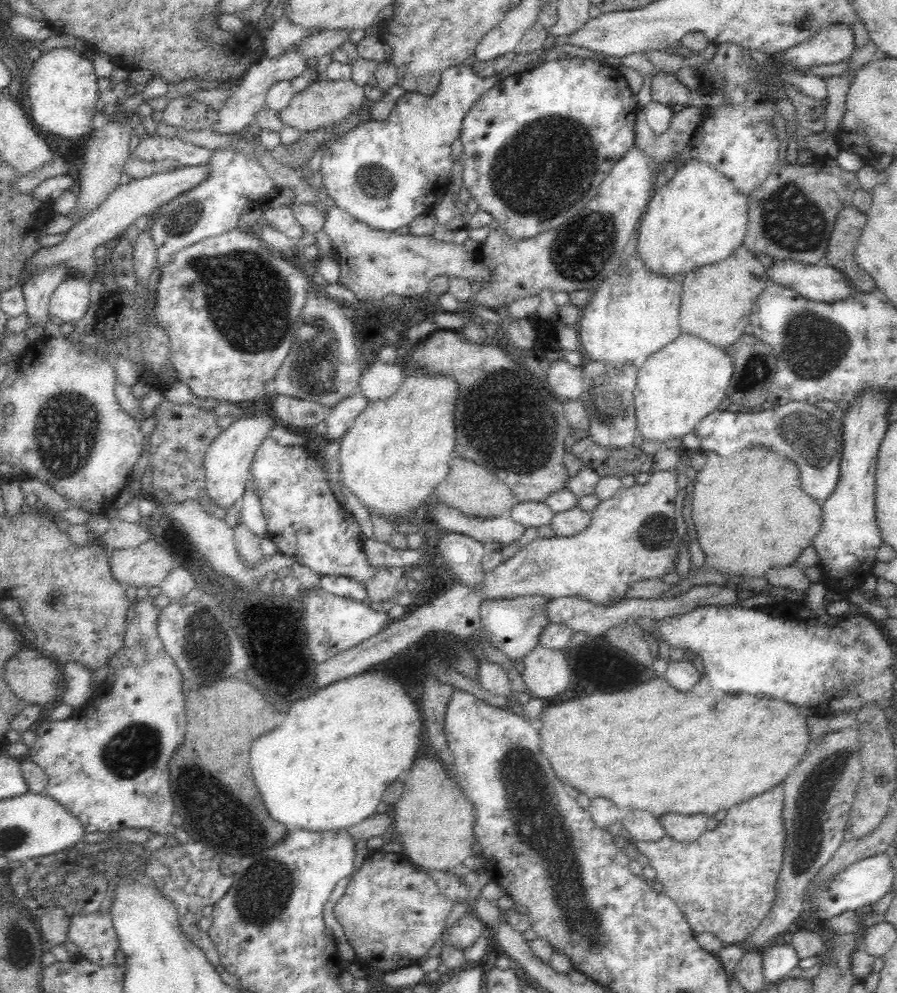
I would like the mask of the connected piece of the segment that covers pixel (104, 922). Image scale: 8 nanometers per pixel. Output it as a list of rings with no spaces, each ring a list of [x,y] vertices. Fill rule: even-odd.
[[[109,912],[72,915],[67,940],[76,944],[81,958],[104,967],[113,963],[114,952],[118,950]]]

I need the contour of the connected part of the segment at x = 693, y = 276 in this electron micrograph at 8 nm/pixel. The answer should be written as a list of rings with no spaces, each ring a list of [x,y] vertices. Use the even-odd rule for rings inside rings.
[[[742,244],[722,262],[696,268],[680,277],[683,287],[679,308],[681,333],[692,334],[723,349],[745,334],[754,303],[769,282],[766,266],[754,253]]]

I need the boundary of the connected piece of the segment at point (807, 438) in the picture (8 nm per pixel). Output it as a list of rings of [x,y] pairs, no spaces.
[[[793,401],[750,414],[716,409],[698,422],[694,432],[701,440],[701,452],[728,458],[745,448],[764,447],[794,461],[800,470],[802,491],[820,503],[832,494],[838,482],[843,453],[842,423],[815,404]]]

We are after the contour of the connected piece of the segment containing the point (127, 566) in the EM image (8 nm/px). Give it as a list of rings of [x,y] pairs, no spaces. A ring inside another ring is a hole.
[[[154,540],[134,548],[123,548],[110,553],[112,577],[124,586],[136,589],[159,586],[174,568],[173,558]]]

